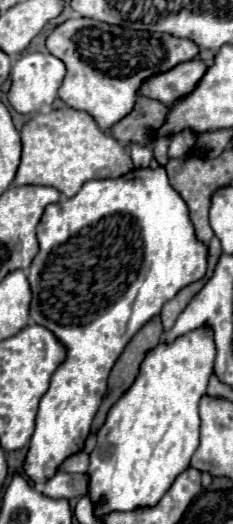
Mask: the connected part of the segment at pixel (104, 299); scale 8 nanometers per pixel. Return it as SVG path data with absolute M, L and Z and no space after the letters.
M162 166L156 170L132 170L120 178L86 182L76 196L50 204L36 232L40 250L28 268L32 290L30 318L48 328L66 348L66 358L52 374L50 388L40 400L36 430L22 464L24 474L34 484L46 484L68 456L84 450L92 418L106 392L106 378L130 338L152 316L160 314L160 308L180 288L206 274L206 246L196 240L186 202L170 186Z

